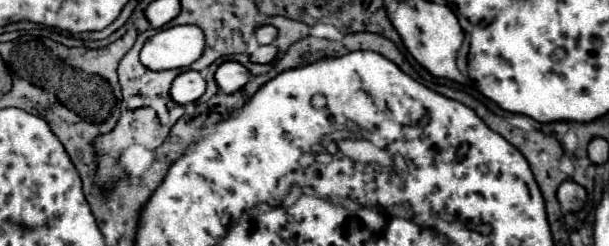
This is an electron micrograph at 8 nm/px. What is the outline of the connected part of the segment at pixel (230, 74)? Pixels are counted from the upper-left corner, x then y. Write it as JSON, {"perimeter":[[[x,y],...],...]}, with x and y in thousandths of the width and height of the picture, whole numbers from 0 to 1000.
{"perimeter":[[[369,248],[353,297],[353,329],[366,378],[396,370],[402,354],[402,337],[409,329],[409,313],[412,313],[412,297],[406,289],[406,272],[399,272],[389,248]]]}

